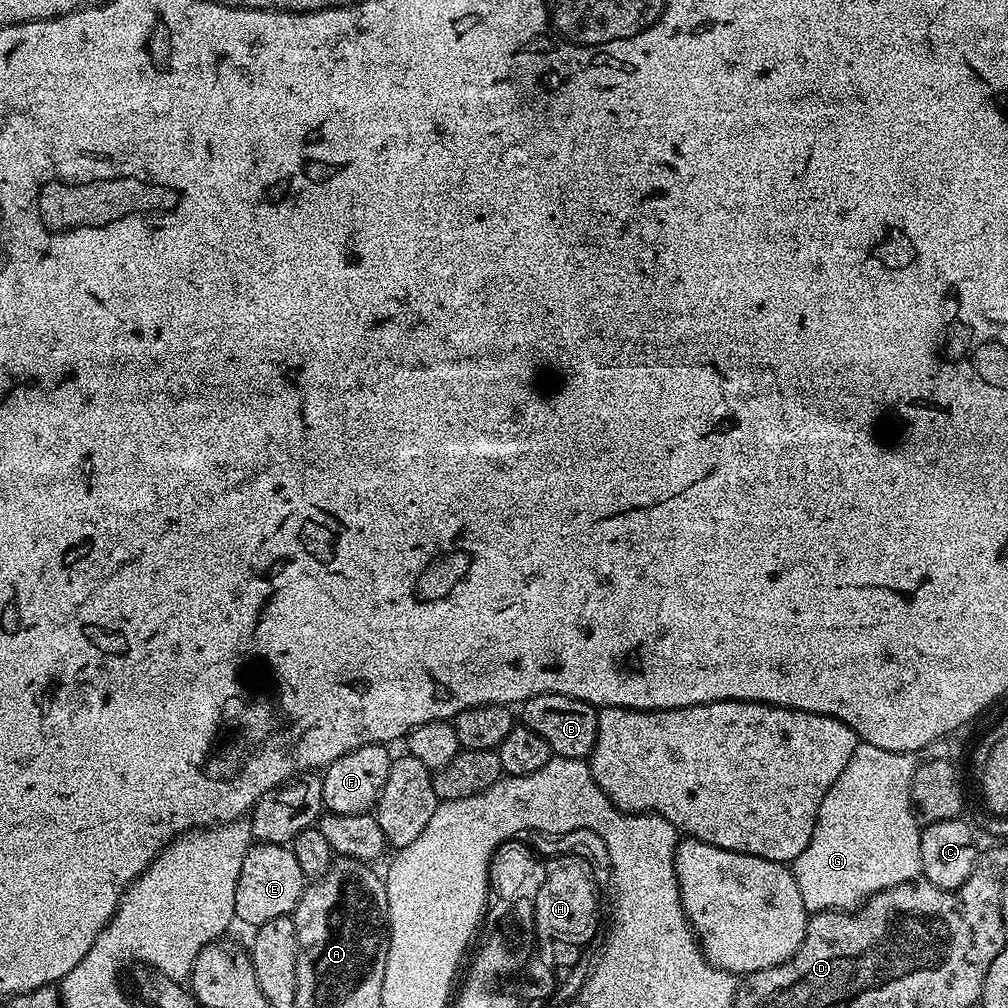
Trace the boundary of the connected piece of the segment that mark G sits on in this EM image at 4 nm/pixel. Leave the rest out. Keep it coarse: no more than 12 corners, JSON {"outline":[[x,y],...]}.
{"outline":[[857,743],[790,864],[809,913],[921,875],[913,753]]}

